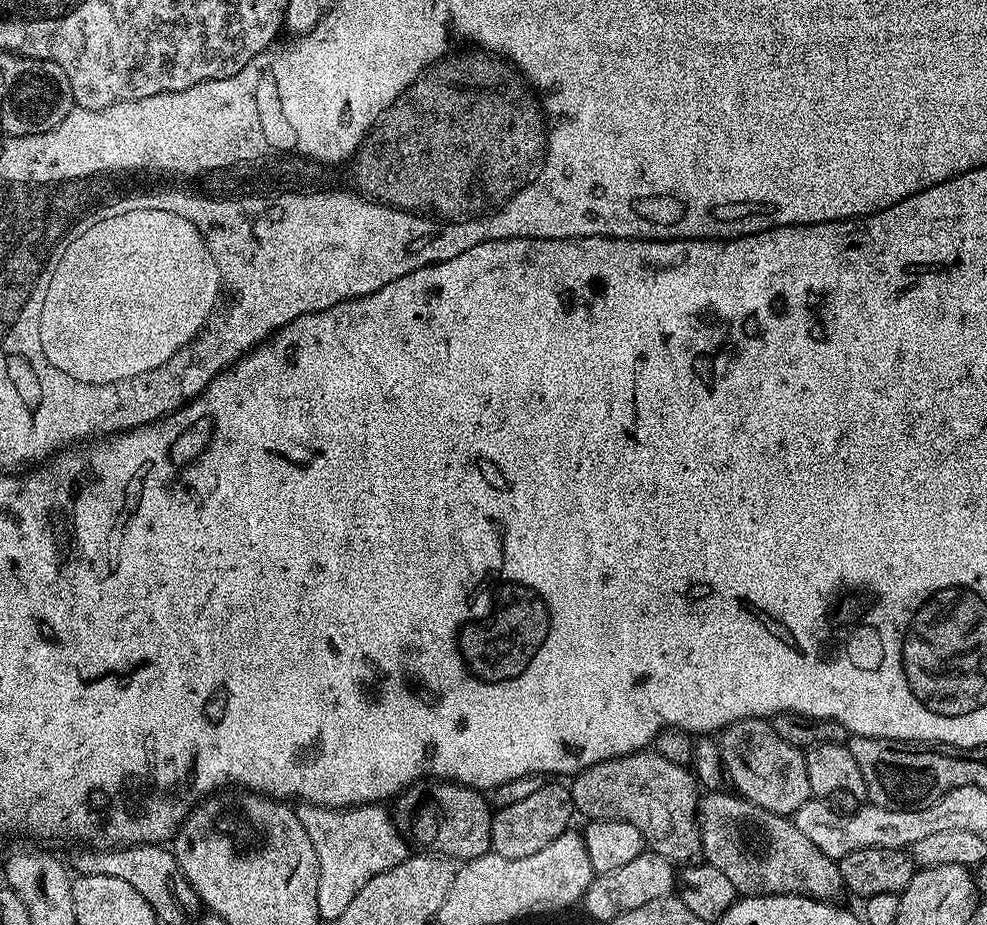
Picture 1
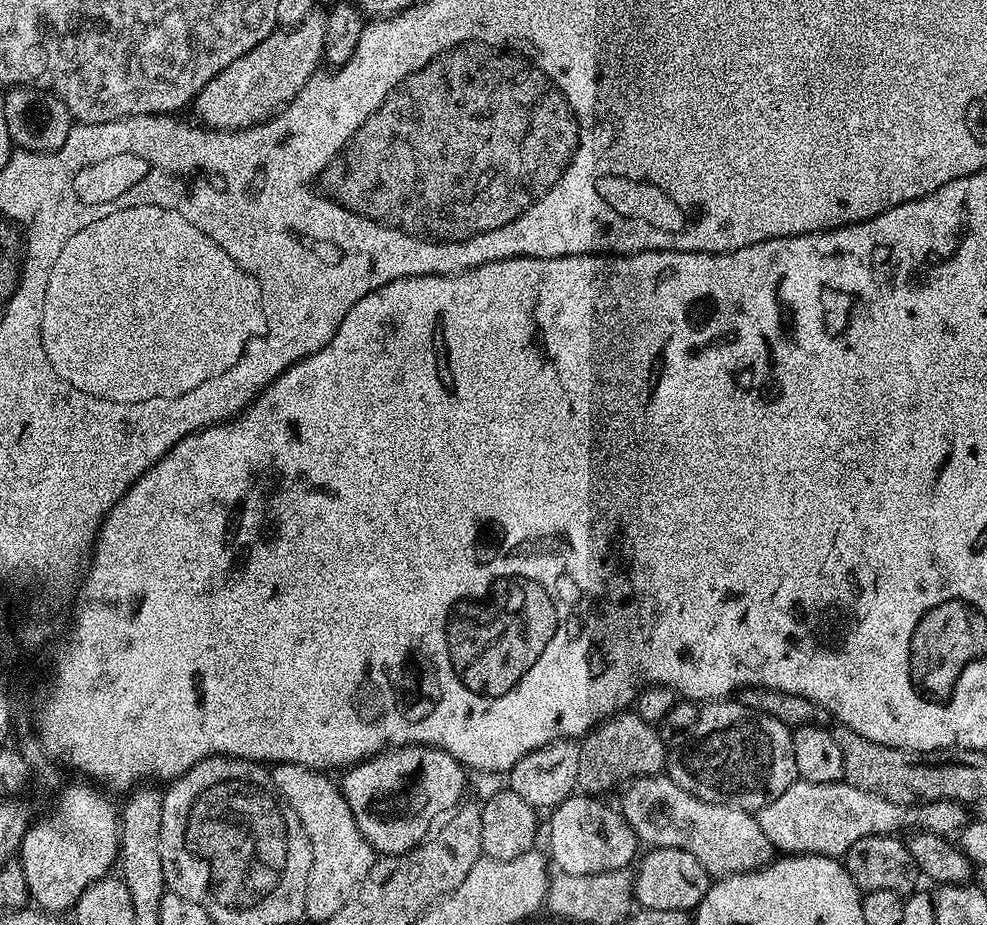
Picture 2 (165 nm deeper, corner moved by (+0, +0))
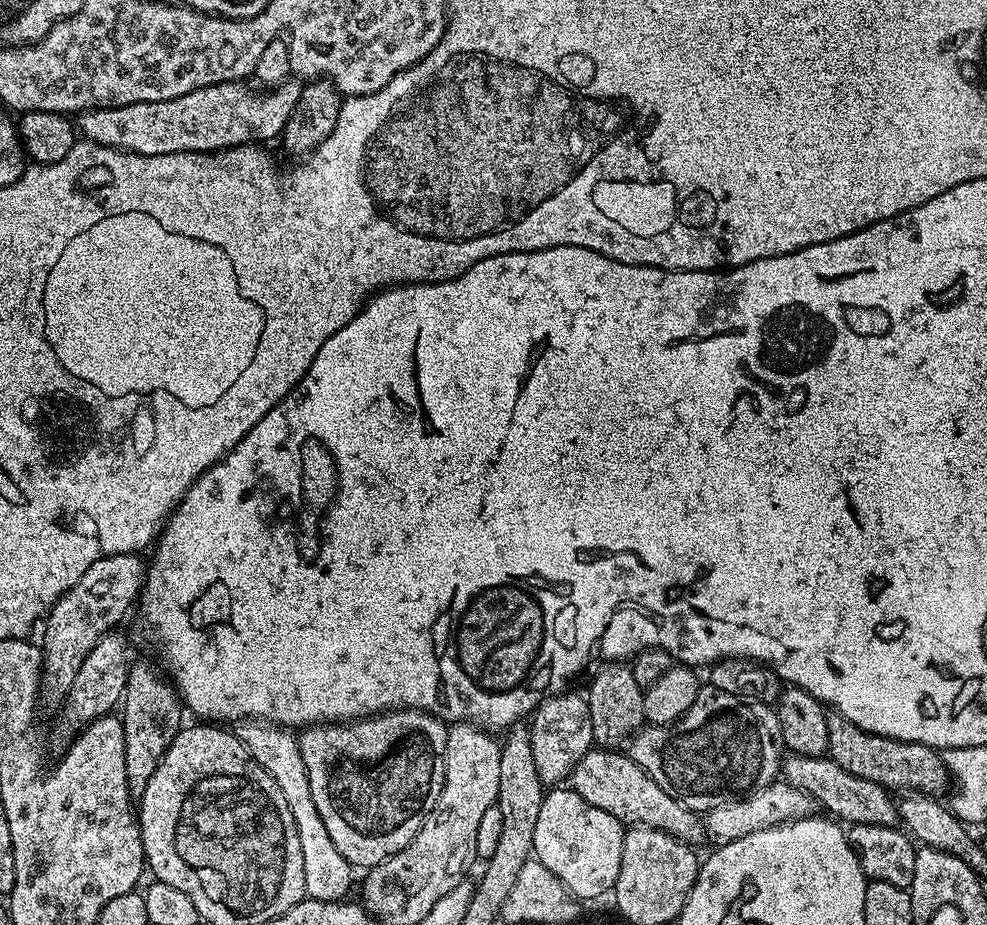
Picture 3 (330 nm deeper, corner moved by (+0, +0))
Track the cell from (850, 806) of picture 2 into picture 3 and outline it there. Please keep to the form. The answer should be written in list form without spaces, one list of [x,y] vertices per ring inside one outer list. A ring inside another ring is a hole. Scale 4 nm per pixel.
[[[777,782],[775,784],[761,783],[755,790],[735,800],[728,800],[716,808],[708,809],[702,823],[709,837],[713,836],[716,842],[727,842],[729,840],[737,840],[738,838],[746,838],[746,834],[754,834],[758,830],[766,830],[779,824],[789,824],[792,820],[804,820],[808,816],[813,815],[817,811],[817,808],[816,801],[811,800],[806,793],[794,786],[783,782]]]

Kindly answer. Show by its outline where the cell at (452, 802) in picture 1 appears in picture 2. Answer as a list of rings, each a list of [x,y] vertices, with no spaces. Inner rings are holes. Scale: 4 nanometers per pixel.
[[[405,744],[402,748],[390,748],[387,752],[379,752],[377,756],[369,756],[368,759],[361,760],[359,764],[352,765],[343,773],[344,780],[341,779],[339,785],[340,793],[346,798],[350,810],[354,814],[354,822],[358,822],[358,830],[362,830],[366,842],[370,842],[370,846],[380,856],[397,856],[398,853],[405,851],[406,846],[411,845],[417,839],[417,837],[415,838],[416,832],[422,831],[435,816],[443,817],[445,814],[451,813],[465,799],[464,775],[466,775],[464,765],[459,764],[446,750],[432,748],[428,744]]]

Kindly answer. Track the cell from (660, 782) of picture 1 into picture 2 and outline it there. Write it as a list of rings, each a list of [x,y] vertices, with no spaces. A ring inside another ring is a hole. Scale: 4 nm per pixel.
[[[625,710],[601,720],[587,736],[579,741],[577,789],[581,793],[599,797],[600,792],[619,789],[625,782],[638,776],[659,776],[668,763],[669,749],[657,729],[638,718],[635,710]]]

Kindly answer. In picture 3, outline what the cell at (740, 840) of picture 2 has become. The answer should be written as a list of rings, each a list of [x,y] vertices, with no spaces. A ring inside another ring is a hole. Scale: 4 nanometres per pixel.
[[[599,746],[593,747],[574,766],[570,777],[570,787],[590,806],[598,806],[598,810],[606,810],[606,814],[614,814],[625,826],[639,826],[641,828],[657,828],[685,842],[705,839],[706,829],[701,817],[684,804],[679,804],[642,766],[638,766],[631,758],[620,750],[609,750]]]

